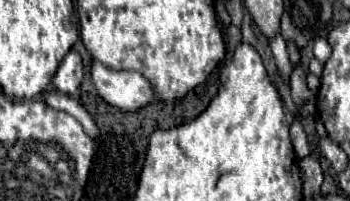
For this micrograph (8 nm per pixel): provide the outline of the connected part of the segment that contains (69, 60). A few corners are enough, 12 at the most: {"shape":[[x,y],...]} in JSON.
{"shape":[[71,50],[53,78],[53,86],[73,94],[85,78],[77,50]]}

